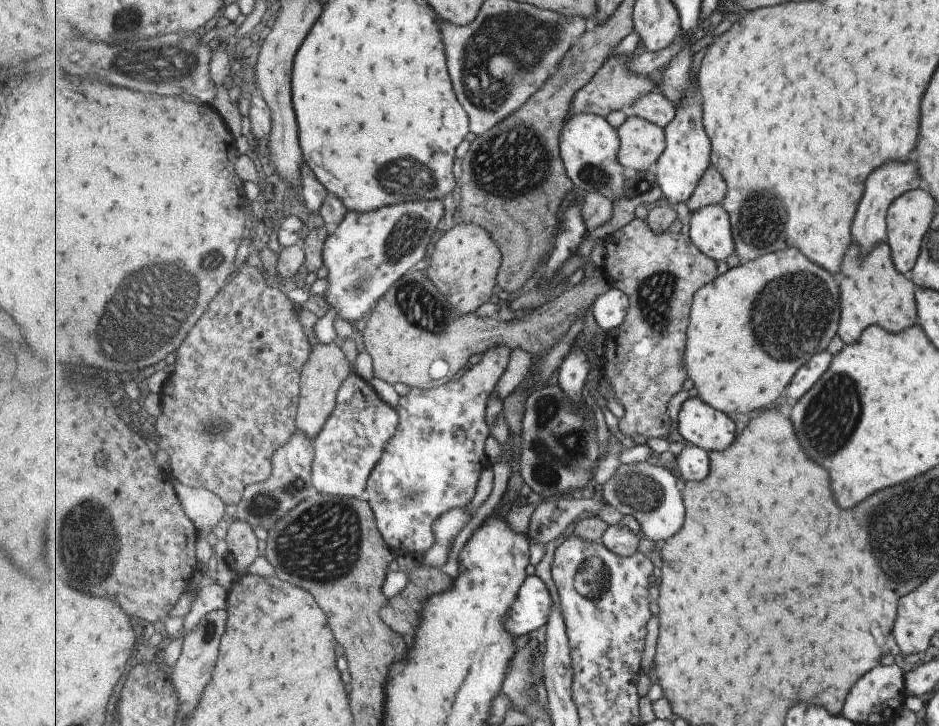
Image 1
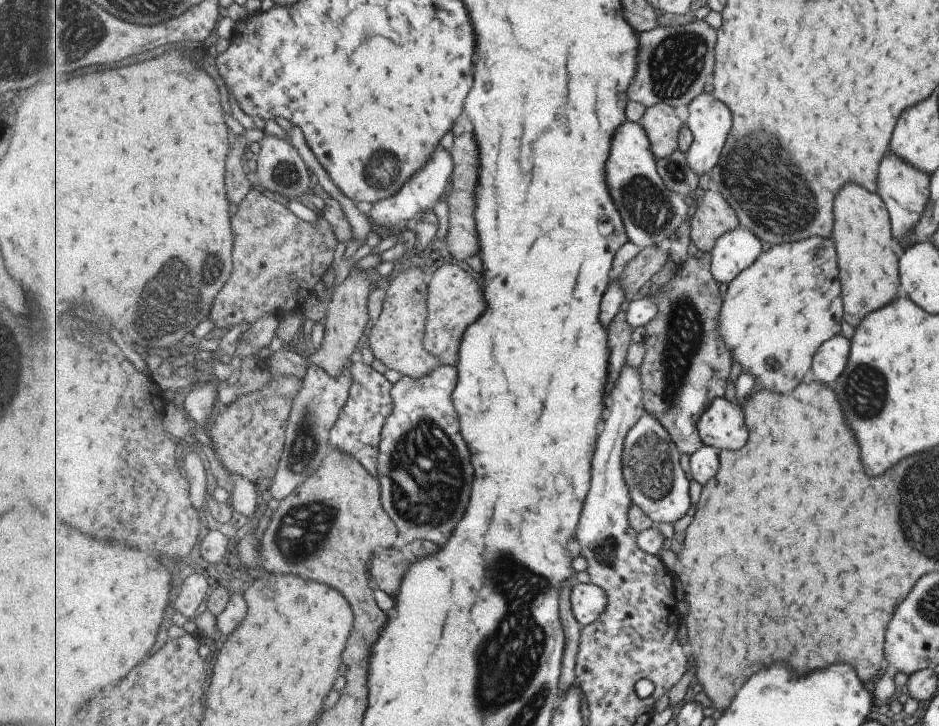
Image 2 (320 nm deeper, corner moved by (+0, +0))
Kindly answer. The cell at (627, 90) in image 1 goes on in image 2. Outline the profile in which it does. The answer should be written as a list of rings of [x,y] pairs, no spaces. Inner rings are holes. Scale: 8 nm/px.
[[[704,19],[686,25],[659,26],[640,34],[640,57],[635,82],[629,90],[631,100],[642,102],[647,108],[667,103],[675,108],[689,107],[707,84],[714,84],[716,46],[719,28],[711,28]]]

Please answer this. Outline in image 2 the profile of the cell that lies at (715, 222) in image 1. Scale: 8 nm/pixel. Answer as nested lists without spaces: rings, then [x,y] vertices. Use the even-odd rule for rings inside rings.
[[[739,226],[737,230],[723,235],[712,250],[712,273],[718,283],[733,282],[764,253],[761,239],[749,229]]]

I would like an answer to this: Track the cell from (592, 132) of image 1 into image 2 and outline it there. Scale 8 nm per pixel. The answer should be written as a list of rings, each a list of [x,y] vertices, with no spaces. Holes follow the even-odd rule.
[[[627,120],[621,125],[621,130],[617,130],[617,140],[613,140],[613,154],[607,166],[609,188],[620,207],[630,242],[643,249],[665,244],[685,224],[691,209],[678,192],[669,190],[659,172],[658,160],[647,131],[640,122]]]

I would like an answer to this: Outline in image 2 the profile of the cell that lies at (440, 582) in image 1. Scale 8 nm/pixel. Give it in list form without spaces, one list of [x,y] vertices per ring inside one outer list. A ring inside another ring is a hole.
[[[417,540],[405,546],[403,550],[399,545],[381,550],[381,554],[377,554],[377,560],[373,560],[372,573],[375,584],[389,596],[397,596],[401,580],[409,566],[433,552],[439,552],[439,546],[435,542],[425,540]]]

